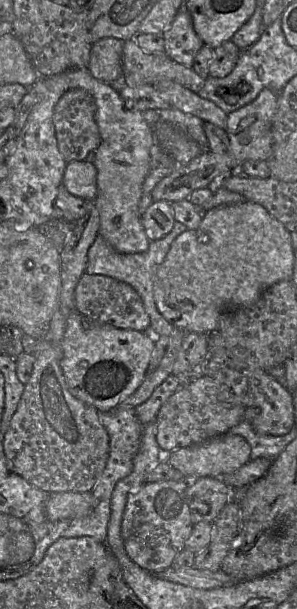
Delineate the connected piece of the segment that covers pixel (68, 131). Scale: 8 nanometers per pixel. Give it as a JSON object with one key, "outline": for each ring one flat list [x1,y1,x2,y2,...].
{"outline":[[82,88,68,90,57,102,54,108,53,124,58,149,67,163,91,159,93,152,102,143,95,120,96,109,94,97]]}

